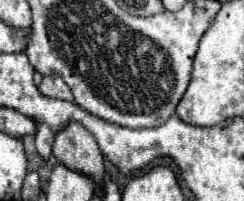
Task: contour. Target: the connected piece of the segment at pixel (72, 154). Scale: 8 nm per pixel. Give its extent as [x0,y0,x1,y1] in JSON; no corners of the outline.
[52,120,104,184]

